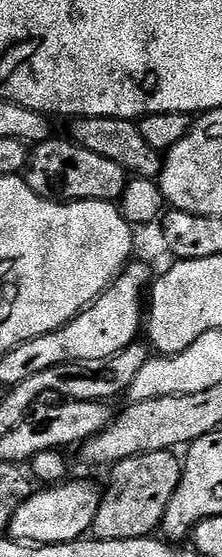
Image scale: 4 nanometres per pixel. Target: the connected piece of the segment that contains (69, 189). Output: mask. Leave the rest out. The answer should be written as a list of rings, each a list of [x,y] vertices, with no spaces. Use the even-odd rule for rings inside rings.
[[[52,137],[30,148],[25,172],[29,189],[33,189],[33,193],[37,193],[42,199],[52,201],[81,199],[101,199],[104,203],[118,201],[129,178],[127,171],[121,169],[117,161],[97,157],[97,153],[89,153],[89,149],[78,147],[66,138],[63,139]]]

